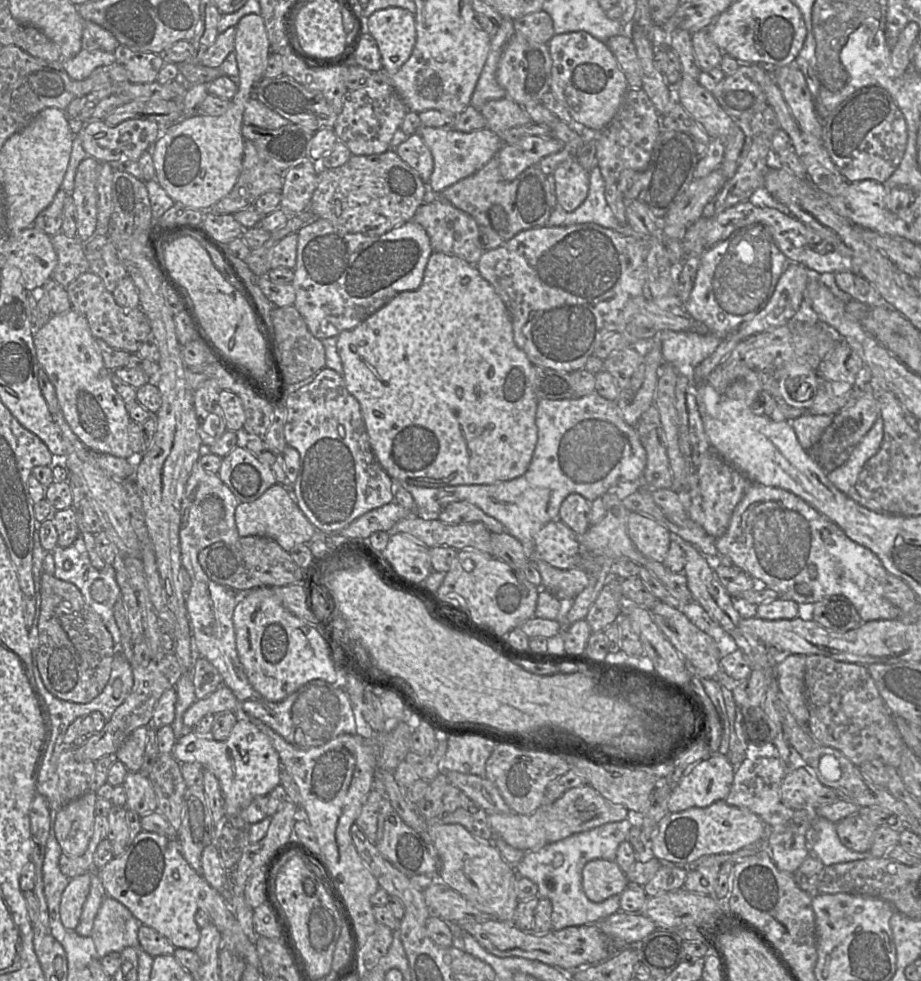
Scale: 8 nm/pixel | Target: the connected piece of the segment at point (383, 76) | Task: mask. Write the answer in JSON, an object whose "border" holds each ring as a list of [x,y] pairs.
{"border":[[[384,70],[373,72],[368,81],[346,94],[342,111],[333,130],[353,156],[382,154],[391,149],[391,141],[409,112]]]}

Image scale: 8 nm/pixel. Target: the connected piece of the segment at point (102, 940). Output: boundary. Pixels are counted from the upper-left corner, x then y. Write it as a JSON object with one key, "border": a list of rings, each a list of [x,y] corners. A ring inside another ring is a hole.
{"border":[[[105,895],[90,934],[98,956],[103,957],[127,947],[138,948],[140,926],[126,907]]]}

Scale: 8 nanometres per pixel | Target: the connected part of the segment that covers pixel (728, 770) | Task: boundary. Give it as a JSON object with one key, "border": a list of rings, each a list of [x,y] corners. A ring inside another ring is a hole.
{"border":[[[713,754],[694,764],[680,779],[668,801],[671,813],[707,807],[729,794],[736,766],[724,754]]]}

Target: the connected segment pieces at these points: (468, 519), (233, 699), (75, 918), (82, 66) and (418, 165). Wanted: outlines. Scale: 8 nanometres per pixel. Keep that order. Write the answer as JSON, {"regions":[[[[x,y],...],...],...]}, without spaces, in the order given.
{"regions":[[[[456,501],[448,504],[440,512],[438,520],[452,525],[462,523],[482,523],[491,533],[496,534],[505,531],[505,527],[501,522],[487,515],[479,507],[467,501]]],[[[221,685],[214,693],[193,703],[183,714],[182,720],[186,729],[192,730],[206,715],[217,715],[224,712],[241,710],[241,702],[225,685]]],[[[88,872],[70,879],[60,901],[60,920],[68,930],[74,930],[80,920],[82,909],[89,893],[92,873]]],[[[81,50],[74,57],[62,61],[63,68],[73,80],[84,80],[97,68],[116,62],[114,52]]],[[[414,134],[395,148],[397,155],[415,169],[424,183],[428,183],[434,169],[431,151],[421,136]]]]}

